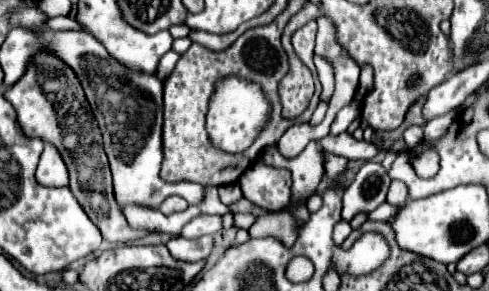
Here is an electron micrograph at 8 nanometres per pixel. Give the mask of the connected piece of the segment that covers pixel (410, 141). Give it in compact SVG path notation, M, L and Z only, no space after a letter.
M418 125L409 127L408 130L404 132L404 140L406 140L406 146L408 146L408 148L418 146L423 140L423 127Z

